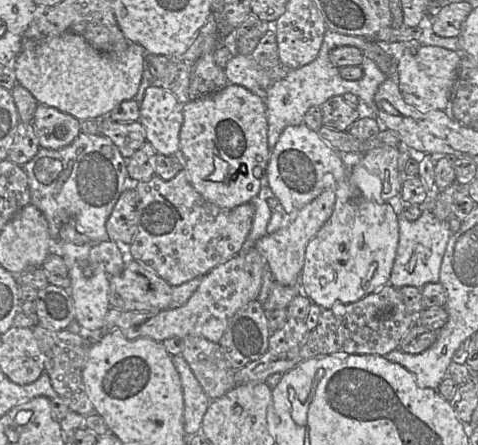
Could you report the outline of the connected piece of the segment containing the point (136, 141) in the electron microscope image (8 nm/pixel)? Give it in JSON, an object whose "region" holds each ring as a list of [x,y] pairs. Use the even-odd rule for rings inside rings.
{"region":[[[110,116],[88,120],[97,121],[101,135],[108,137],[118,147],[125,159],[130,158],[147,141],[144,127],[139,120],[132,122],[118,122],[110,118]]]}

